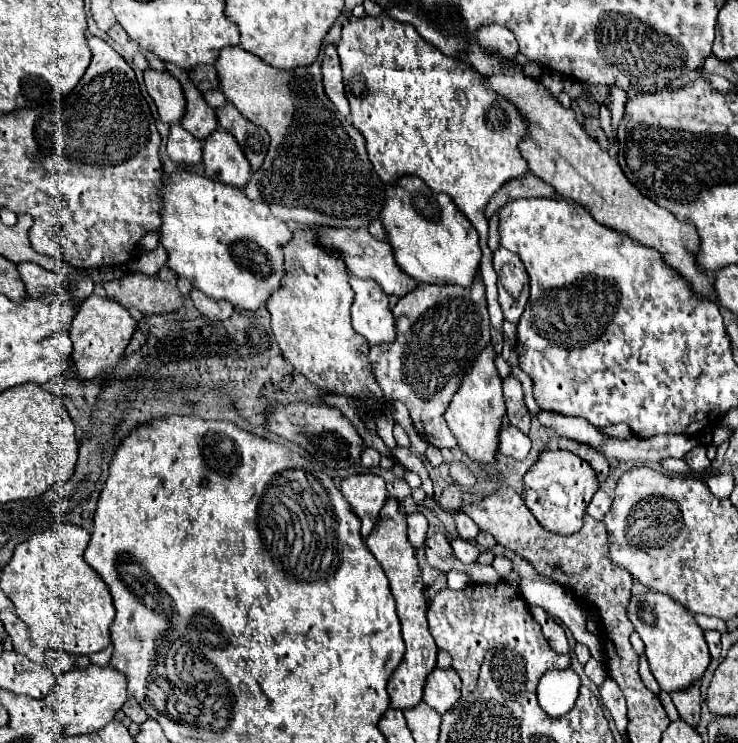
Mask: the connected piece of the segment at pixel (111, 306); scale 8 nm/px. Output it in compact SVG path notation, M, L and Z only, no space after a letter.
M99 296L85 298L77 308L77 314L73 316L69 332L73 342L73 362L75 362L73 374L79 380L93 380L109 374L123 356L135 332L137 332L137 320L133 320L123 306L115 304L115 300Z

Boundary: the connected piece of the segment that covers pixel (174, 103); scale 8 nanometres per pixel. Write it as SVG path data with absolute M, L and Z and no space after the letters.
M147 68L145 86L147 86L149 96L157 104L161 120L167 124L179 124L185 112L185 96L177 78L173 78L167 70L159 72L159 70Z

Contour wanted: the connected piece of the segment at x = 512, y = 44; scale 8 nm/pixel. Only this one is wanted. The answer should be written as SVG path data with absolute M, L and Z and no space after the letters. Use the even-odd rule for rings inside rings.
M485 24L479 28L479 32L475 34L479 38L479 42L483 46L489 46L489 48L495 48L501 56L505 58L515 58L515 54L519 52L519 46L517 46L517 40L513 36L511 30L499 26L499 24Z

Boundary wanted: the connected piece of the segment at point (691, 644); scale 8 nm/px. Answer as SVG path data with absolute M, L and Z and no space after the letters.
M645 592L639 596L631 594L631 600L627 604L627 616L635 624L635 630L645 644L649 668L657 678L661 690L685 690L703 678L711 662L711 656L707 650L707 642L703 638L703 630L699 628L691 612L687 612L681 604L673 602L665 594Z

